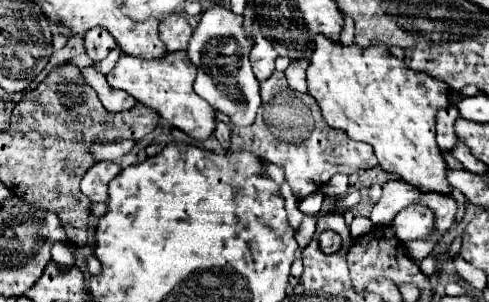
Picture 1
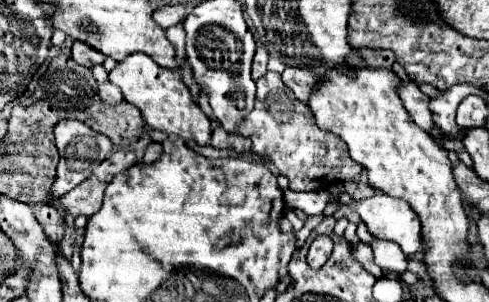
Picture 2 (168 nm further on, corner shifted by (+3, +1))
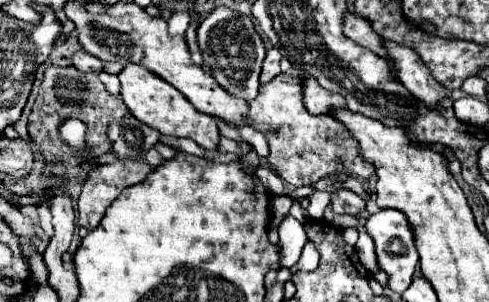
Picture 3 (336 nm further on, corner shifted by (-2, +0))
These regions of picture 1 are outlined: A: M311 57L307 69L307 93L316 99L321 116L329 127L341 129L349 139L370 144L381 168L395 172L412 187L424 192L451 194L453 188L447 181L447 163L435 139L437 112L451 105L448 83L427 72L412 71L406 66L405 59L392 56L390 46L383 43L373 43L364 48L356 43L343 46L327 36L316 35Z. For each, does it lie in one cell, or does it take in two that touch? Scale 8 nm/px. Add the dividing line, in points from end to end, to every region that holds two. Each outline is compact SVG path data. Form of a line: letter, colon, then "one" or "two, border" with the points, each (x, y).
A: one

